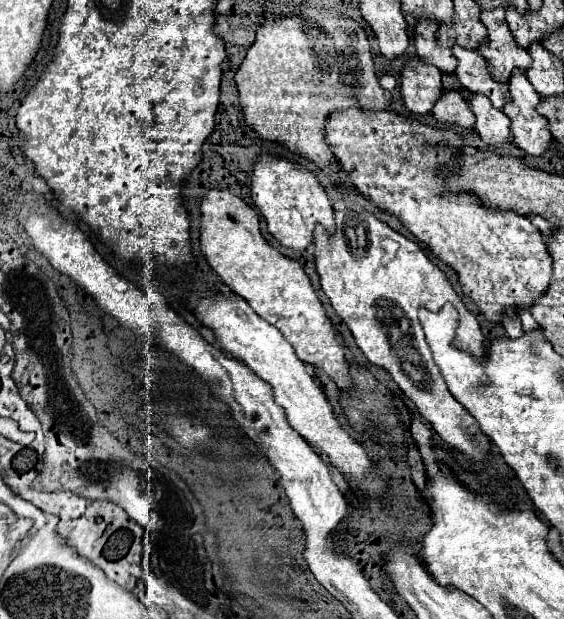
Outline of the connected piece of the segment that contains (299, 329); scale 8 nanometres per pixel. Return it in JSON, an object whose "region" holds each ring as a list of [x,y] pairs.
{"region":[[[211,188],[205,190],[197,202],[201,210],[201,252],[207,264],[229,288],[233,288],[233,292],[249,300],[249,306],[265,322],[279,328],[303,362],[319,366],[337,384],[337,388],[349,388],[351,380],[345,348],[337,342],[333,326],[301,264],[283,256],[263,238],[259,216],[245,200],[229,194],[227,190]]]}

